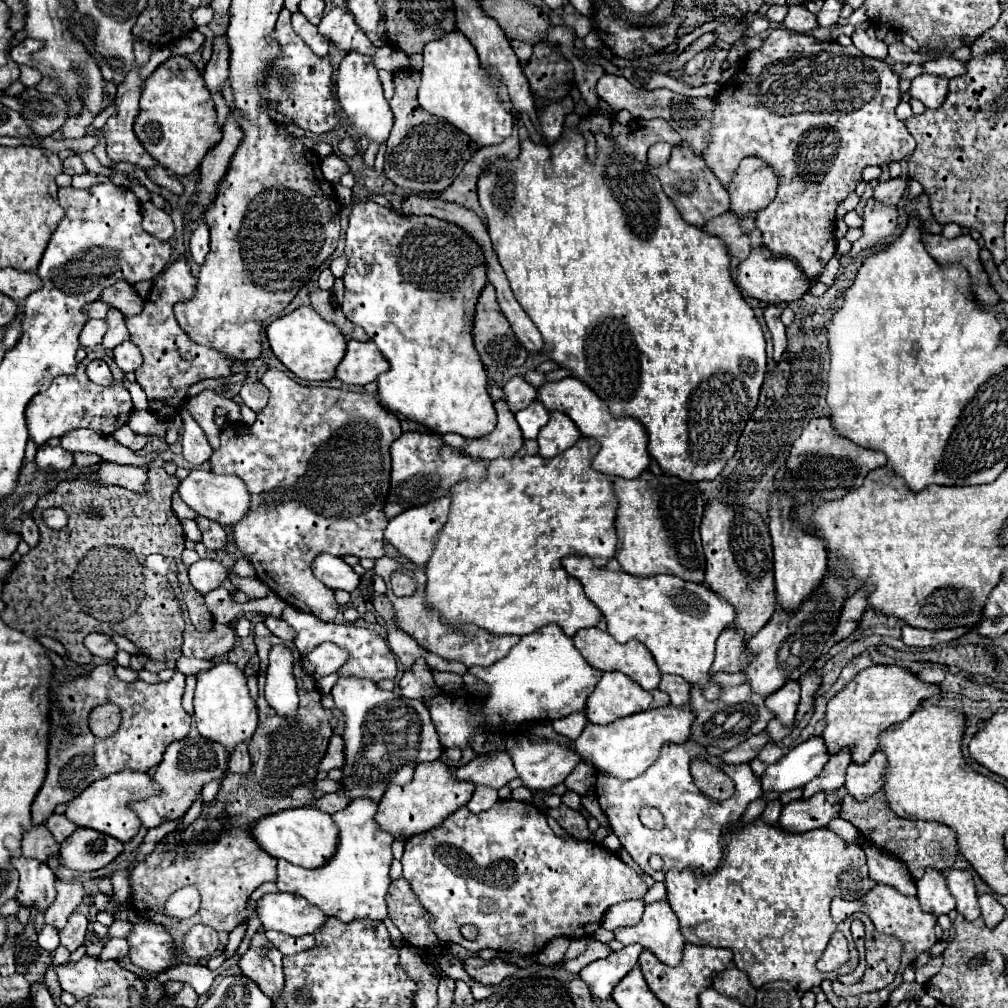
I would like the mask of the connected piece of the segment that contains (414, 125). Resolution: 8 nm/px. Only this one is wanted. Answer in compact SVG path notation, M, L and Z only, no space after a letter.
M408 68L404 72L394 74L396 92L390 100L390 108L394 112L394 128L386 142L384 174L398 188L410 190L414 194L442 192L454 182L466 160L478 150L478 144L474 144L466 134L456 130L446 120L440 120L424 112L416 100L418 84L420 84L418 70Z

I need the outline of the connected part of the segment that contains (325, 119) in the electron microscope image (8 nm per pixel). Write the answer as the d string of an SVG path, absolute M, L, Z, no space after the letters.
M286 8L280 12L272 36L282 46L282 54L272 64L272 68L268 70L268 76L266 76L266 86L270 90L268 102L278 112L272 118L276 122L296 124L312 134L322 134L322 132L334 130L338 126L338 118L336 118L336 104L332 98L332 80L330 80L332 66L330 66L328 56L318 58L300 40L300 36L294 34L294 30L290 28L290 12Z

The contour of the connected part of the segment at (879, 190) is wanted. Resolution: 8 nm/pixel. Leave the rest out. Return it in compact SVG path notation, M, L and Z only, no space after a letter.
M894 178L894 180L888 180L888 182L884 182L884 184L878 184L878 186L874 188L872 198L874 198L876 202L880 202L880 204L896 206L904 192L906 192L906 182L904 182L902 178Z

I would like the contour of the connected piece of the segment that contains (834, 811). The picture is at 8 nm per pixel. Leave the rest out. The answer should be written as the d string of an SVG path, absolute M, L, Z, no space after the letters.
M820 792L808 800L796 800L782 806L778 826L790 834L824 828L840 812L840 800L834 792Z

